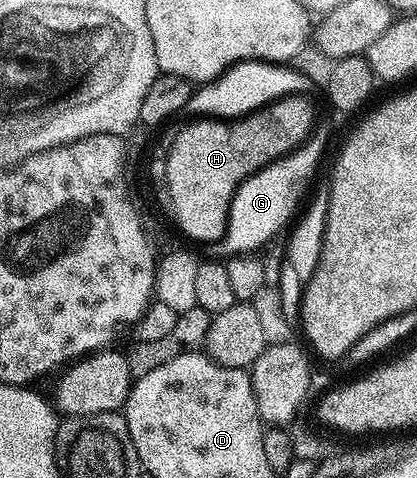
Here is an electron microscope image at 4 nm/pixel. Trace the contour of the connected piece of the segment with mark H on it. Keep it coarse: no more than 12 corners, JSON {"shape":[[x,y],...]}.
{"shape":[[312,103],[189,122],[168,153],[175,226],[212,243],[232,198],[313,134]]}

